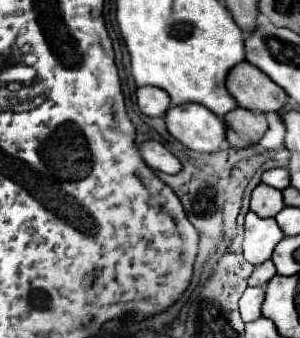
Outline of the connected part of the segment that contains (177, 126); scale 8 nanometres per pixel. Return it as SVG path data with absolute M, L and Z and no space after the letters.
M201 104L171 106L165 114L167 130L189 150L217 152L225 140L225 124Z

